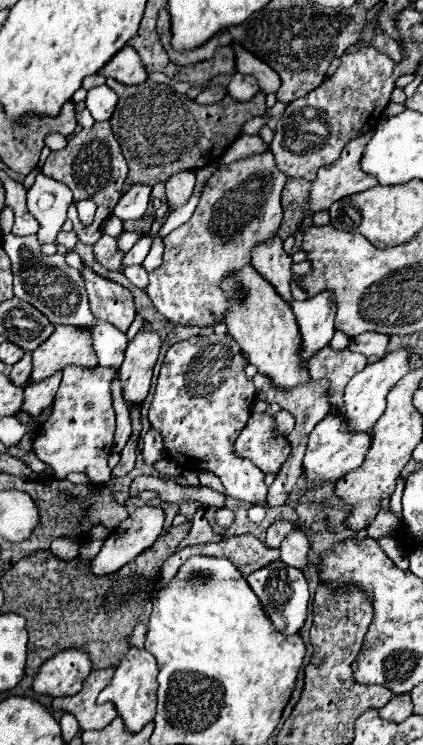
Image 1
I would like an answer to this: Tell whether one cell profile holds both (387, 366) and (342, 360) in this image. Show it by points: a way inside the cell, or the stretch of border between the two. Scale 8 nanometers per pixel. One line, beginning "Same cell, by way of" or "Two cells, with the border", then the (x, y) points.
Two cells, with the border (343, 412), (346, 385), (357, 372), (363, 370), (368, 364)

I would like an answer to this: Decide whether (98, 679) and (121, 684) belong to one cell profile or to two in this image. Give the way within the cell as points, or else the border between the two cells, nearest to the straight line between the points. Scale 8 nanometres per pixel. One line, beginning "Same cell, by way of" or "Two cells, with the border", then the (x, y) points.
Two cells, with the border (116, 667), (113, 679), (110, 681), (110, 684), (99, 694), (97, 702), (99, 704), (113, 703), (114, 707), (117, 709), (118, 715)

